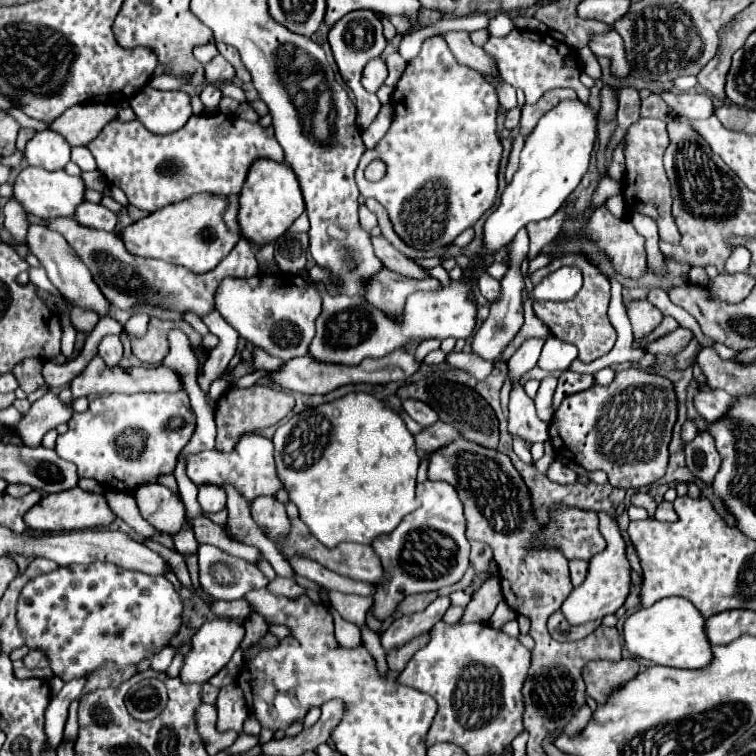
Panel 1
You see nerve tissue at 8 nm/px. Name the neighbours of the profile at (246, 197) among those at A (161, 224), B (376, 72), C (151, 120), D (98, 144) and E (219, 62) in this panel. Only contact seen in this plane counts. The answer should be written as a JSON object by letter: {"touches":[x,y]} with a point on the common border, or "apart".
{"A":{"touches":[236,217]},"B":"apart","C":"apart","D":{"touches":[252,164]},"E":"apart"}

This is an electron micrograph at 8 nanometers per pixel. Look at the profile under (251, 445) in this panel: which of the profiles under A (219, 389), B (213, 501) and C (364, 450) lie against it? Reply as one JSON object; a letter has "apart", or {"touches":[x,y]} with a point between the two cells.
{"A":"apart","B":{"touches":[211,484]},"C":{"touches":[275,465]}}

